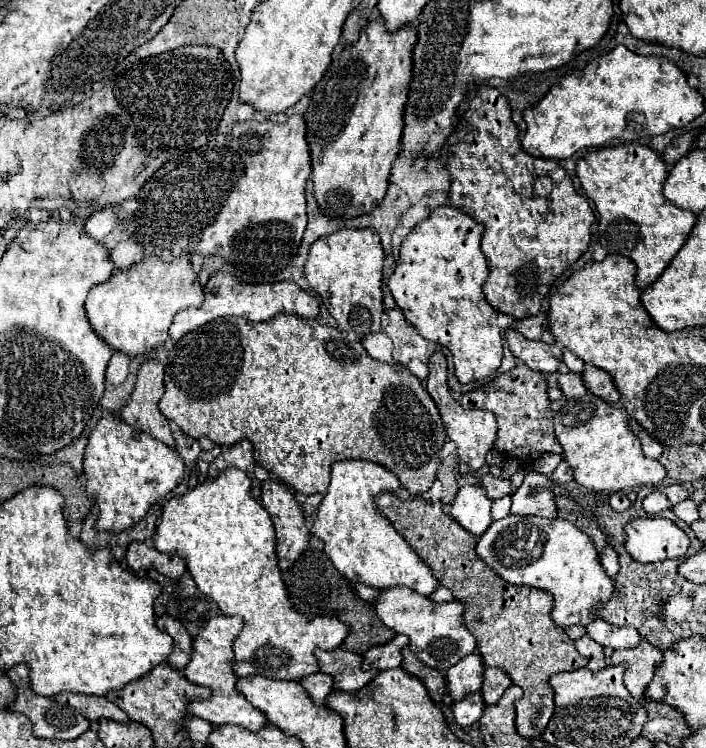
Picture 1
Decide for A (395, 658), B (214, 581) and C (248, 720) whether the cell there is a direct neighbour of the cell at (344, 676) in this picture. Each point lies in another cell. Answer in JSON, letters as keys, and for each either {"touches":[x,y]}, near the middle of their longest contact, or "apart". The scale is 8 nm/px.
{"A":{"touches":[364,668]},"B":{"touches":[322,649]},"C":"apart"}

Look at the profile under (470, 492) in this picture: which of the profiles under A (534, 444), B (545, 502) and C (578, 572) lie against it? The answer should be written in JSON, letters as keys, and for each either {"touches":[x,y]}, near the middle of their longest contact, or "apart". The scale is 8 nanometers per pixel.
{"A":"apart","B":"apart","C":{"touches":[486,530]}}

